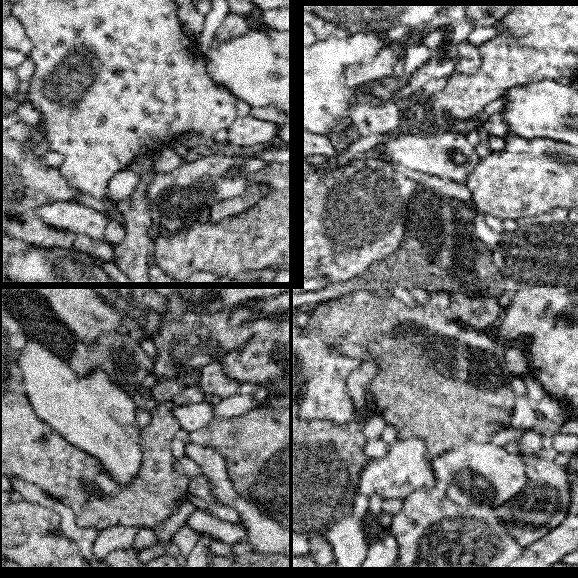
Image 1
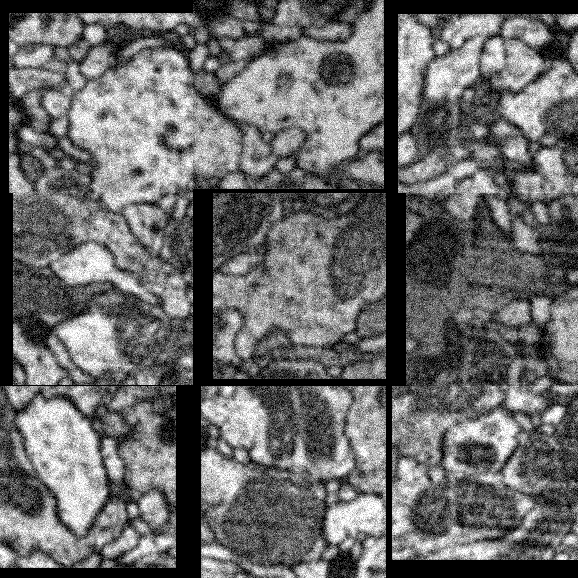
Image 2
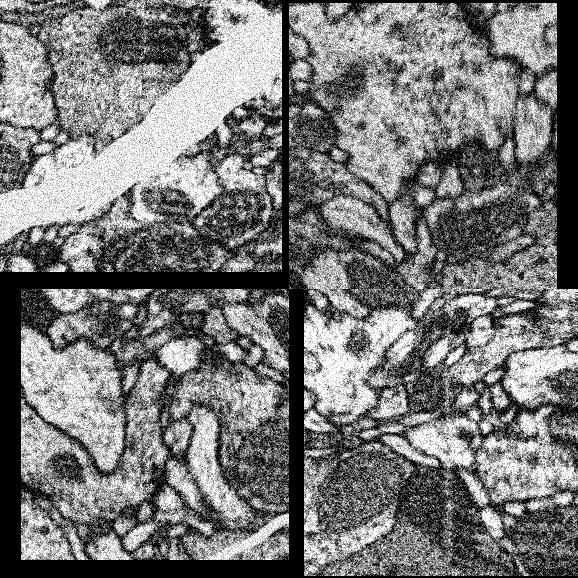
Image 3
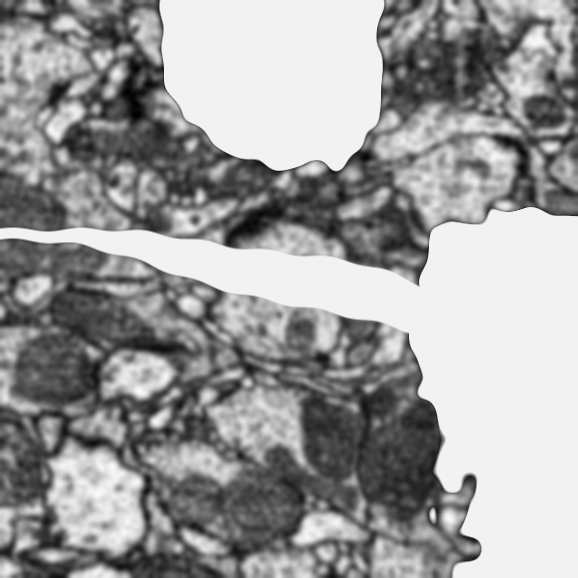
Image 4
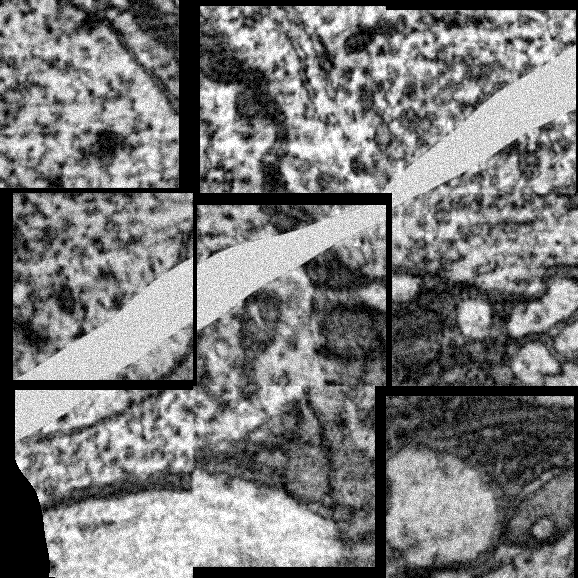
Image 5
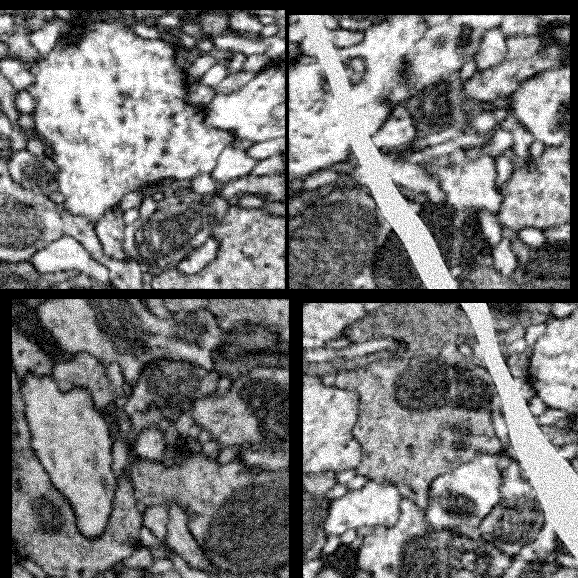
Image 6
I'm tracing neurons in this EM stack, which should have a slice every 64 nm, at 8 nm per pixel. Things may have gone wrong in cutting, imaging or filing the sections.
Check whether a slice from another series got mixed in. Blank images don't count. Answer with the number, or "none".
5

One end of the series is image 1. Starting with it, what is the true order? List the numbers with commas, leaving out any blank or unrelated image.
1, 3, 6, 2, 4

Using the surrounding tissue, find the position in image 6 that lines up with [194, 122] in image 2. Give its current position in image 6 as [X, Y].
[174, 131]

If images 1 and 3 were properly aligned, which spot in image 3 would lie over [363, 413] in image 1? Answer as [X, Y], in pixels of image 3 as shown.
[46, 113]

